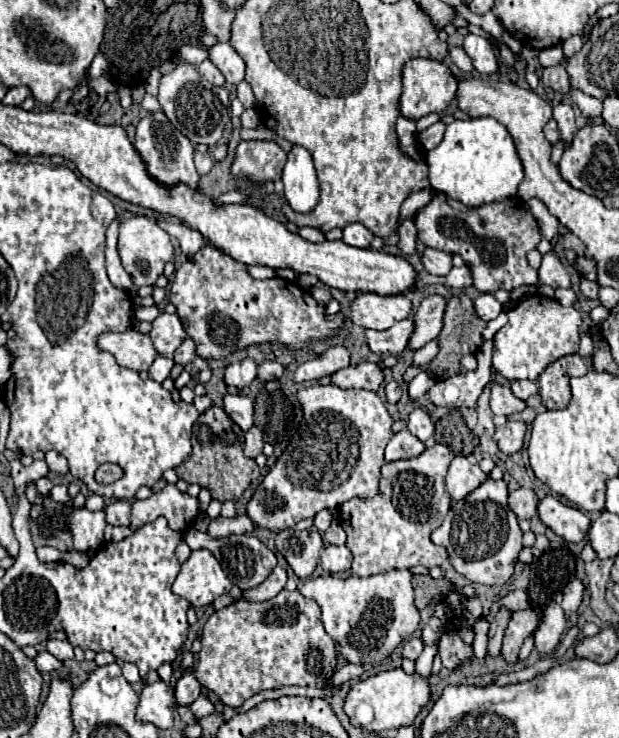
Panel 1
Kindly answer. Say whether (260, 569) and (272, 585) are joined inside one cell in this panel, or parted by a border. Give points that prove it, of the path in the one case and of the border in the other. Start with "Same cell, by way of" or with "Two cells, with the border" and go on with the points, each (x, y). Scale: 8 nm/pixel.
Two cells, with the border (243, 593), (260, 586), (277, 565)

